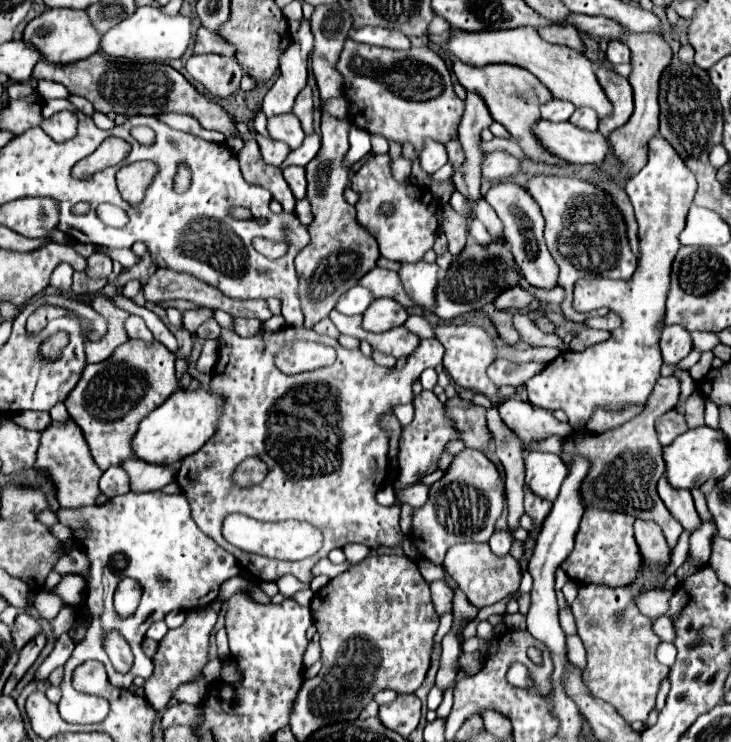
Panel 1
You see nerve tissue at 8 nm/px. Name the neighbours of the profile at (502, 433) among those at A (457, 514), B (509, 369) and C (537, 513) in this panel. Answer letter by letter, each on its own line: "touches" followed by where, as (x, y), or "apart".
A: touches (505, 491)
B: apart
C: touches (523, 499)

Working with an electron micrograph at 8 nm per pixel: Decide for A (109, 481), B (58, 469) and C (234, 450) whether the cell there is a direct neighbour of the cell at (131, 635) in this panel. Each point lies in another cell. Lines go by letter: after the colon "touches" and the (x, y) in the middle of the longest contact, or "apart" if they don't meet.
A: touches (120, 494)
B: touches (78, 508)
C: touches (210, 536)

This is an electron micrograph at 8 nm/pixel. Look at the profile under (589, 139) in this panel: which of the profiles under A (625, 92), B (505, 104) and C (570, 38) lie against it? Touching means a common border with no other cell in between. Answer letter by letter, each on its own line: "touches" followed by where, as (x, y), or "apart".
A: touches (602, 134)
B: touches (546, 147)
C: apart

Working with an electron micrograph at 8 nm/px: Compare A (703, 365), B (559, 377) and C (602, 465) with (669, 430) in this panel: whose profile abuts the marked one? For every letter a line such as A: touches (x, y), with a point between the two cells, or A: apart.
A: apart
B: apart
C: touches (655, 427)

